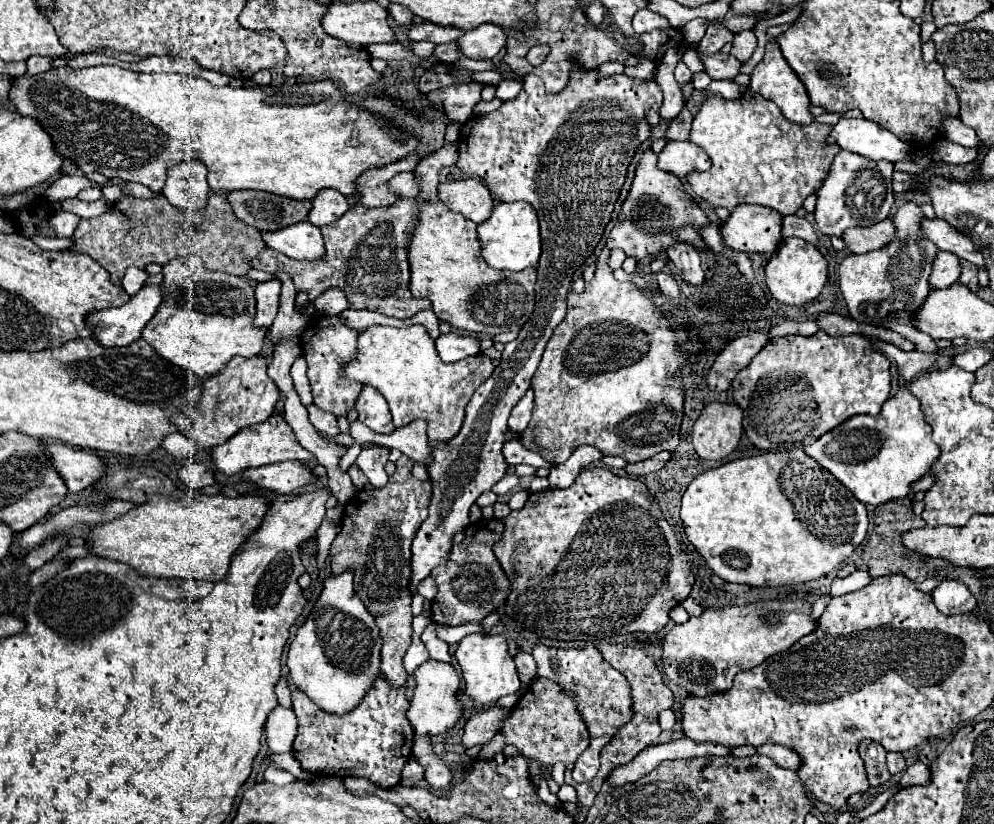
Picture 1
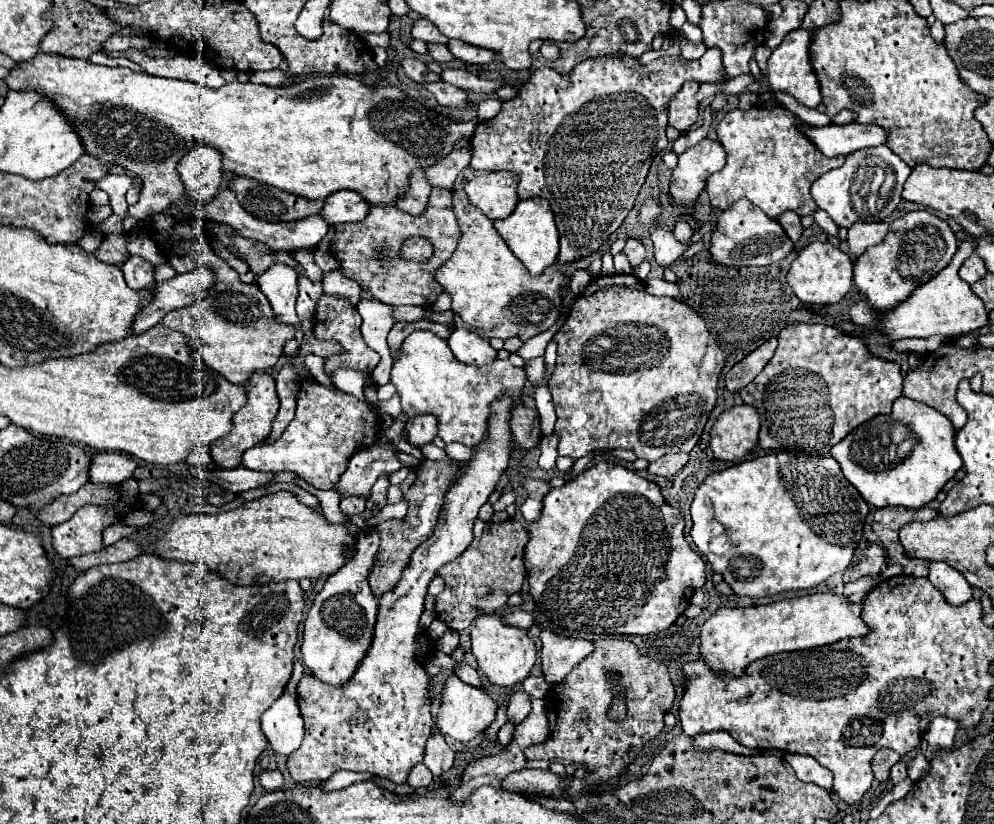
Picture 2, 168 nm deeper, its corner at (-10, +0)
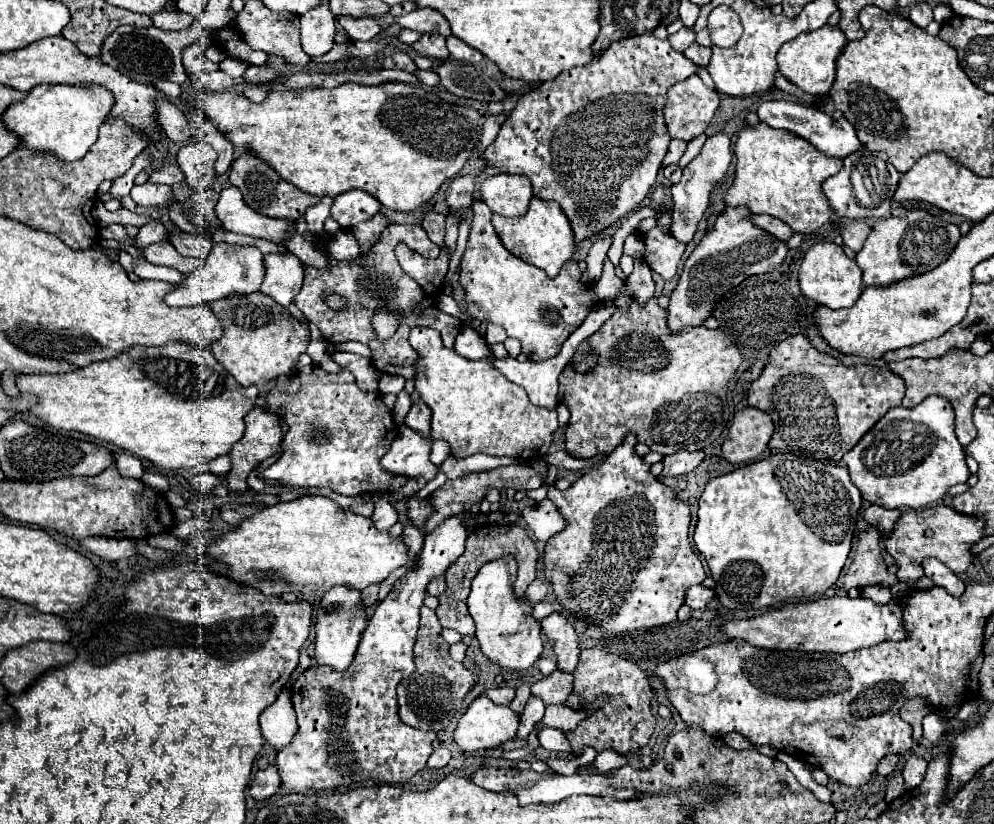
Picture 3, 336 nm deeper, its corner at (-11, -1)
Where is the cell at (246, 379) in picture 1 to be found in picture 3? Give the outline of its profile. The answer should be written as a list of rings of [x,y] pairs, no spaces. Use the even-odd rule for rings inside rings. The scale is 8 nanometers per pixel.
[[[254,408],[246,418],[246,432],[242,436],[242,440],[238,440],[230,452],[230,460],[232,460],[232,472],[226,476],[226,486],[236,492],[236,494],[244,494],[250,490],[248,486],[248,474],[252,470],[256,470],[266,458],[276,456],[282,452],[282,428],[280,428],[280,420],[276,414],[264,412],[262,408]]]

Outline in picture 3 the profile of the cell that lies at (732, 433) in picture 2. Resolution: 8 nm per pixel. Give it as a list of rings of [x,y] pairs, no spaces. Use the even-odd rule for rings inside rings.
[[[742,408],[736,412],[728,436],[722,444],[722,454],[732,464],[742,464],[758,458],[774,432],[772,418],[756,408]]]

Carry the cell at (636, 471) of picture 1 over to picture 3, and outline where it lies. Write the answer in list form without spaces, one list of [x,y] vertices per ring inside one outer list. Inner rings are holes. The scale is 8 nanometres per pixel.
[[[676,452],[672,456],[664,458],[664,472],[662,476],[682,476],[692,472],[696,466],[700,466],[700,462],[704,460],[704,452]]]

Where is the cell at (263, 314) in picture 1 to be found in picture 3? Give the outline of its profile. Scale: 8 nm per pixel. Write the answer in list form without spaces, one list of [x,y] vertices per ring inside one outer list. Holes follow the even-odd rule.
[[[278,252],[278,254],[266,254],[264,264],[266,264],[266,276],[260,292],[264,292],[266,296],[274,298],[278,304],[288,308],[302,288],[304,268],[300,258]]]

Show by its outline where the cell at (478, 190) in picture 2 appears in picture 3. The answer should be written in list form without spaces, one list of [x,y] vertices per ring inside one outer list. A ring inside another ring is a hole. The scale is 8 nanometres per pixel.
[[[498,174],[482,182],[480,194],[492,212],[502,216],[522,216],[532,198],[532,184],[526,176]]]

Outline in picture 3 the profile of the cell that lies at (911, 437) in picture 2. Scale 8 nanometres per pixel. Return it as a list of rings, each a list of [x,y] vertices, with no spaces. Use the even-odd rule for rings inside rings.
[[[928,396],[914,408],[890,408],[884,418],[844,456],[852,482],[862,492],[862,498],[880,504],[884,508],[924,508],[940,500],[954,484],[962,484],[970,478],[966,466],[966,454],[954,434],[954,410],[946,398]]]

